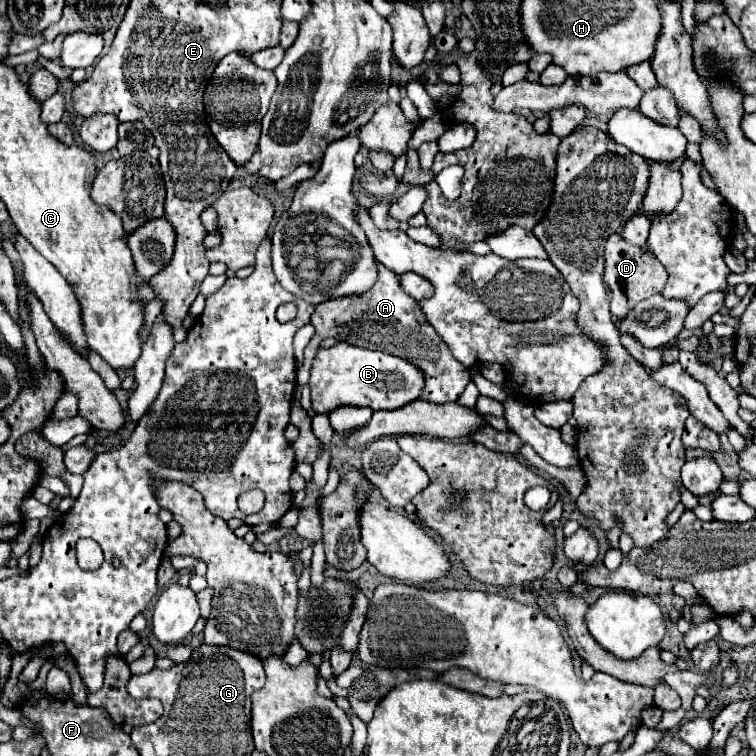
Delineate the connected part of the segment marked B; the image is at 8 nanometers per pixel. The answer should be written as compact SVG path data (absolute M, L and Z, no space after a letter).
M338 342L332 348L318 348L312 364L310 390L312 408L318 414L328 414L338 406L368 406L372 410L394 410L420 398L424 376L410 362L392 354L356 348L348 342Z

